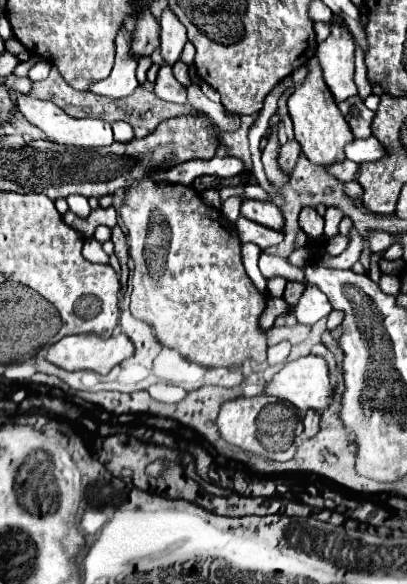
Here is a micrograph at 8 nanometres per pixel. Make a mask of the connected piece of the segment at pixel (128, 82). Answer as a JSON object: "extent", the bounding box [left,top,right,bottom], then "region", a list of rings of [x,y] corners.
{"extent":[90,27,136,97],"region":[[[126,27],[116,35],[116,61],[112,67],[110,77],[92,83],[90,91],[98,95],[112,95],[112,97],[126,97],[136,87],[136,55],[130,55],[130,43],[132,35]]]}

